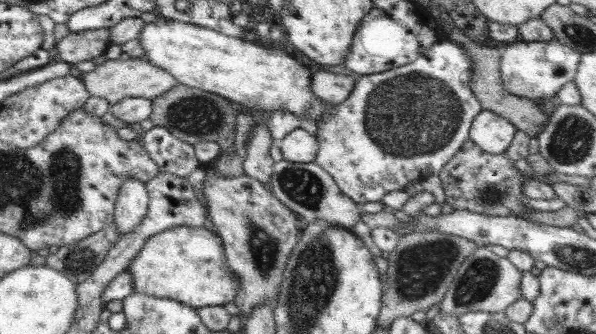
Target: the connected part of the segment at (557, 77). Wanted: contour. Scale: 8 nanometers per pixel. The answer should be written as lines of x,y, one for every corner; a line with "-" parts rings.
559,40
516,42
501,46
500,76
509,93
530,100
556,97
562,85
572,82
580,63
580,53

